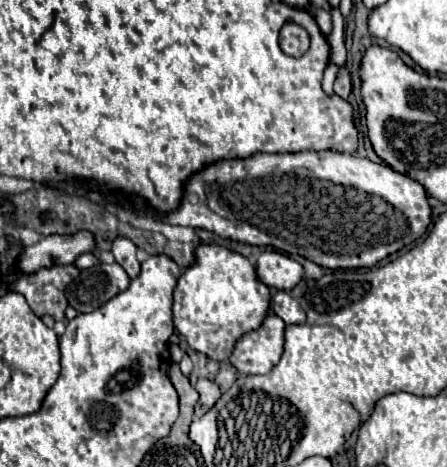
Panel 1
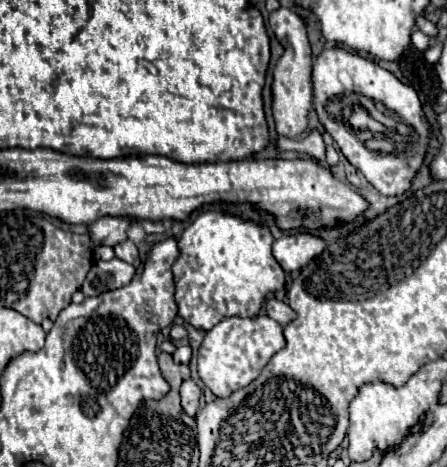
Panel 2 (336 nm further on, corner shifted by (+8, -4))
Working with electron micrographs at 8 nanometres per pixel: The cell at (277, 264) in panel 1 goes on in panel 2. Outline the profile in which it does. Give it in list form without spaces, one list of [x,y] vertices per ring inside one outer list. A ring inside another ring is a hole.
[[[288,234],[274,242],[274,256],[286,272],[300,270],[316,258],[326,246],[326,240],[312,234]]]

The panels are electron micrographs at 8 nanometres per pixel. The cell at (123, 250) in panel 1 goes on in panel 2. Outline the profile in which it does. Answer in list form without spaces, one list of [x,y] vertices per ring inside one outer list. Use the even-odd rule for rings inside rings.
[[[126,240],[126,242],[116,244],[114,246],[114,252],[116,252],[118,258],[122,258],[122,260],[126,260],[130,264],[134,264],[138,260],[138,248],[136,248],[136,244],[132,240]]]

